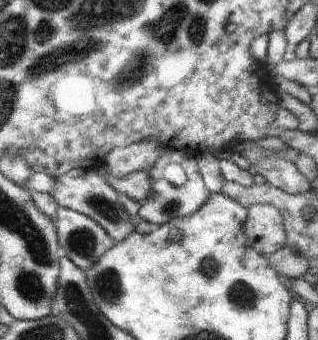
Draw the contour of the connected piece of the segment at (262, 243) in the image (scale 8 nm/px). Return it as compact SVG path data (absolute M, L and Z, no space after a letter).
M250 206L242 229L251 246L264 256L286 246L283 217L274 206Z

